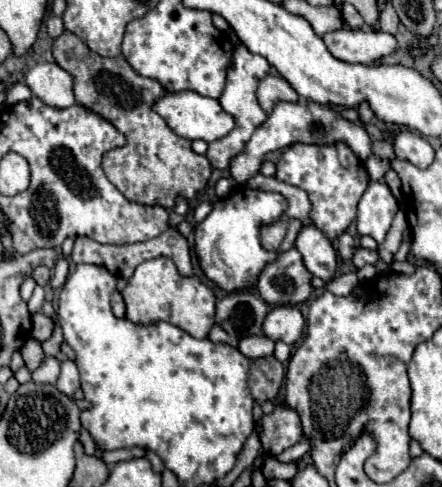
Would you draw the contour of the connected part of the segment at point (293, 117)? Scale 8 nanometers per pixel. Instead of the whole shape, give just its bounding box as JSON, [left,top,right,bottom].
[228,102,372,184]

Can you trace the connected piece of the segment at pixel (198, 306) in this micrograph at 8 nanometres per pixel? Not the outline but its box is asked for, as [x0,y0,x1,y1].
[122,258,216,338]

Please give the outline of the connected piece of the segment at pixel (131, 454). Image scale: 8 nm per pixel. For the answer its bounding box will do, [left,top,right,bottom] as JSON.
[102,448,144,464]

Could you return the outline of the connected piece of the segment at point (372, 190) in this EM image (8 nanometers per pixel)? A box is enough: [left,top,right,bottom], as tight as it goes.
[358,182,398,244]

